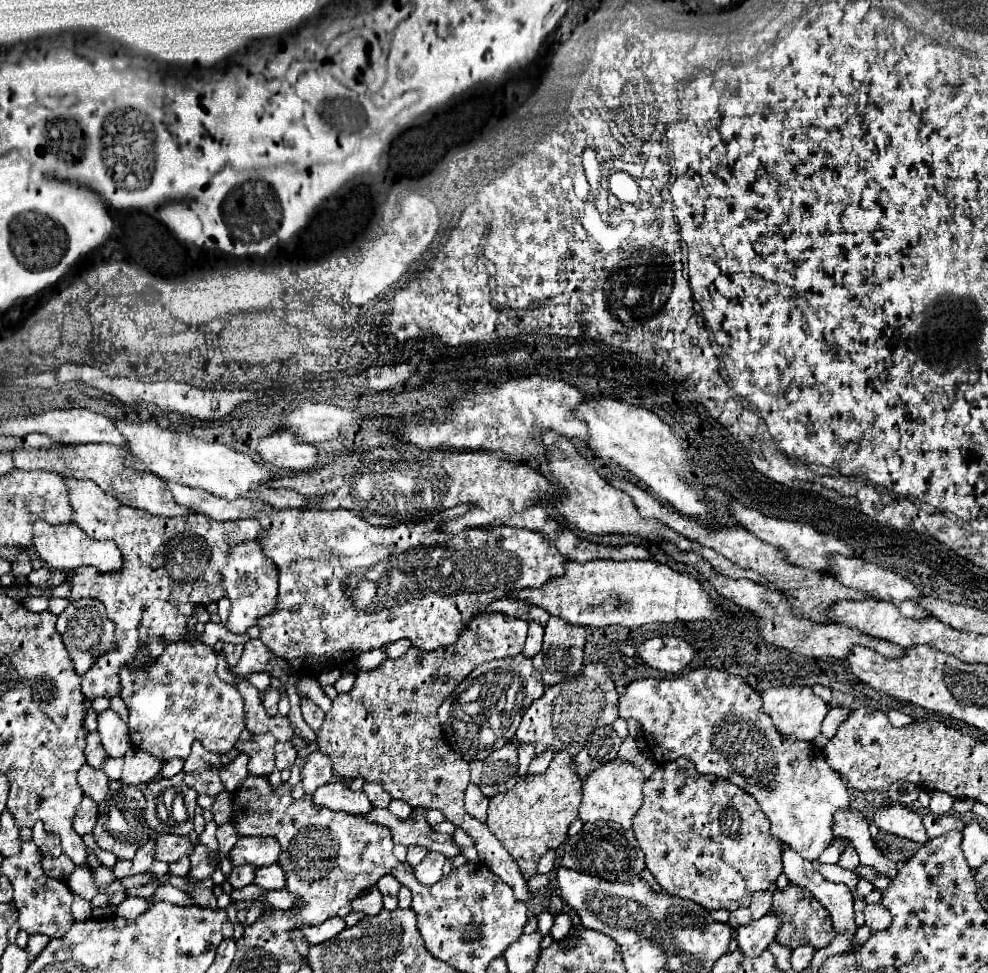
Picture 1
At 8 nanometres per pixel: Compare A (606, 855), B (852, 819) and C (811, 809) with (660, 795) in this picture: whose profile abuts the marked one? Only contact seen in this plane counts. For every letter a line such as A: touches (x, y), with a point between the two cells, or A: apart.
A: touches (639, 846)
B: apart
C: touches (732, 784)

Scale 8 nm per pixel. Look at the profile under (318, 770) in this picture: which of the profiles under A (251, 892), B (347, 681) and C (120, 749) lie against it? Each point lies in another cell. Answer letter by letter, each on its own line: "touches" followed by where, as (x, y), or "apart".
A: apart
B: apart
C: apart

